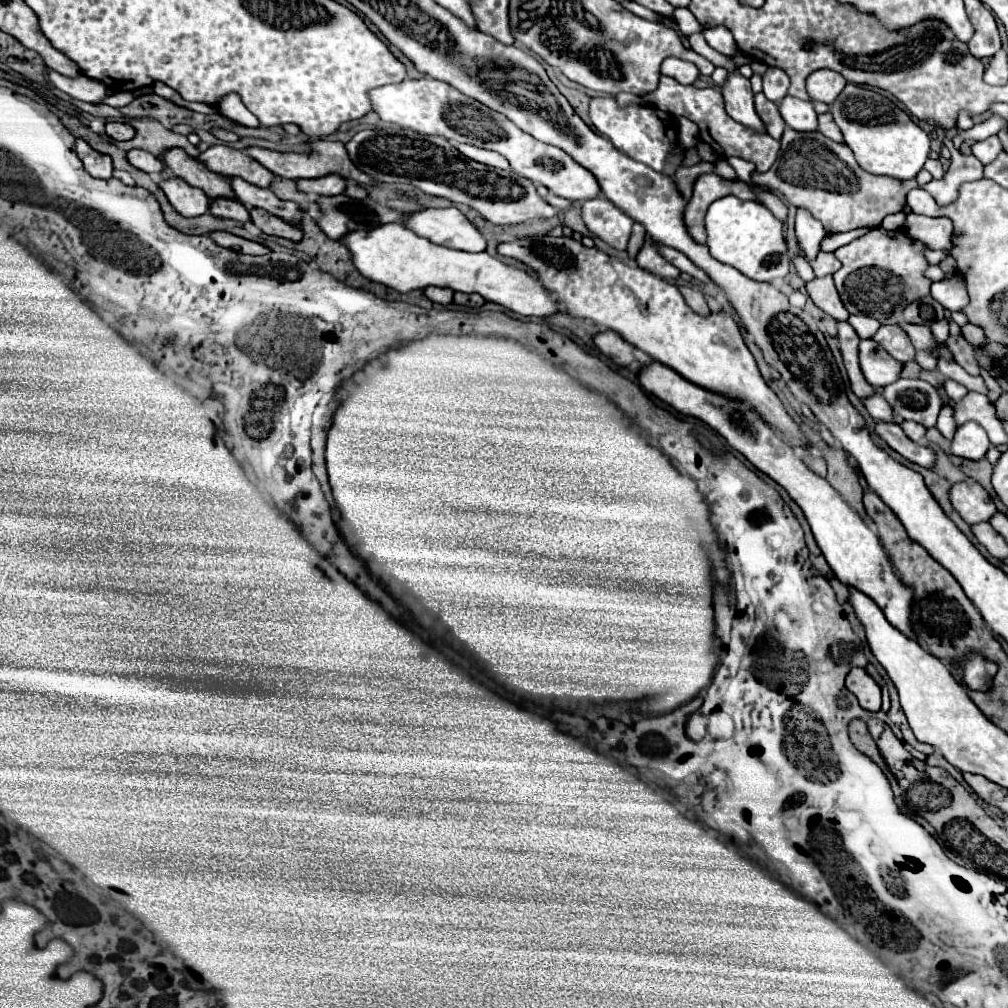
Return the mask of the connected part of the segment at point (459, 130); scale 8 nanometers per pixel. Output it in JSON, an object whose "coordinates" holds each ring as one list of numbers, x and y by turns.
{"coordinates":[[428,76,420,80,406,78,400,84,390,84,370,90,370,100,374,110,384,122,410,128,418,134,434,134,454,142,466,142,478,148,494,150,510,162,510,168,516,174,522,174,524,178,532,180,536,186,546,186,556,196,562,196,566,200,590,200,600,194,600,186,596,178,586,168,576,164,566,152,562,152,556,146,538,142,530,134,524,134,506,116,460,94,458,90,454,90,444,82,438,82]]}

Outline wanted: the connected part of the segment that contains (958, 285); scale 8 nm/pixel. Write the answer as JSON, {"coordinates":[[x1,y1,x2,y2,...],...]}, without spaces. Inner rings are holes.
{"coordinates":[[954,274,952,280,934,282,930,288,930,296,938,300,946,310,962,310,968,304,968,293,965,280,960,274]]}

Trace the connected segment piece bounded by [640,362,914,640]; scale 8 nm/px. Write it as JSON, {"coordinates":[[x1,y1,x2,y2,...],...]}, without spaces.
{"coordinates":[[652,362,650,366,642,368,640,384,644,386,646,392,654,394,656,398,660,398,664,404,672,406,680,414,706,422,710,428,714,428,718,434,722,434,732,448,736,448,740,454,744,454,760,472,768,474,774,482,778,482,790,494,790,498,802,508,802,512,812,528,812,534,814,534,826,562,834,570,836,578,842,584,856,588,856,590,864,592,866,596,870,596,880,606,880,610,884,612,888,622,894,628,898,628,902,634,906,634,908,638,914,640,914,630,910,630,910,606,912,606,914,592,894,572,892,562,890,562,886,550,882,548,878,536,862,522,862,518,842,500,842,496,824,478,814,474,794,454,790,444,780,440,776,436,776,432,754,414,754,410,750,410,744,402,734,402,734,400,728,400,714,392,708,392,708,390,688,382,672,368,662,366,658,362]]}

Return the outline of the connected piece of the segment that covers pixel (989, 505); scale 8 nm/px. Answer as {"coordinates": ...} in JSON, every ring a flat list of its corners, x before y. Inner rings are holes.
{"coordinates":[[956,482,950,486,950,502,968,524,986,522,996,506,978,482]]}

